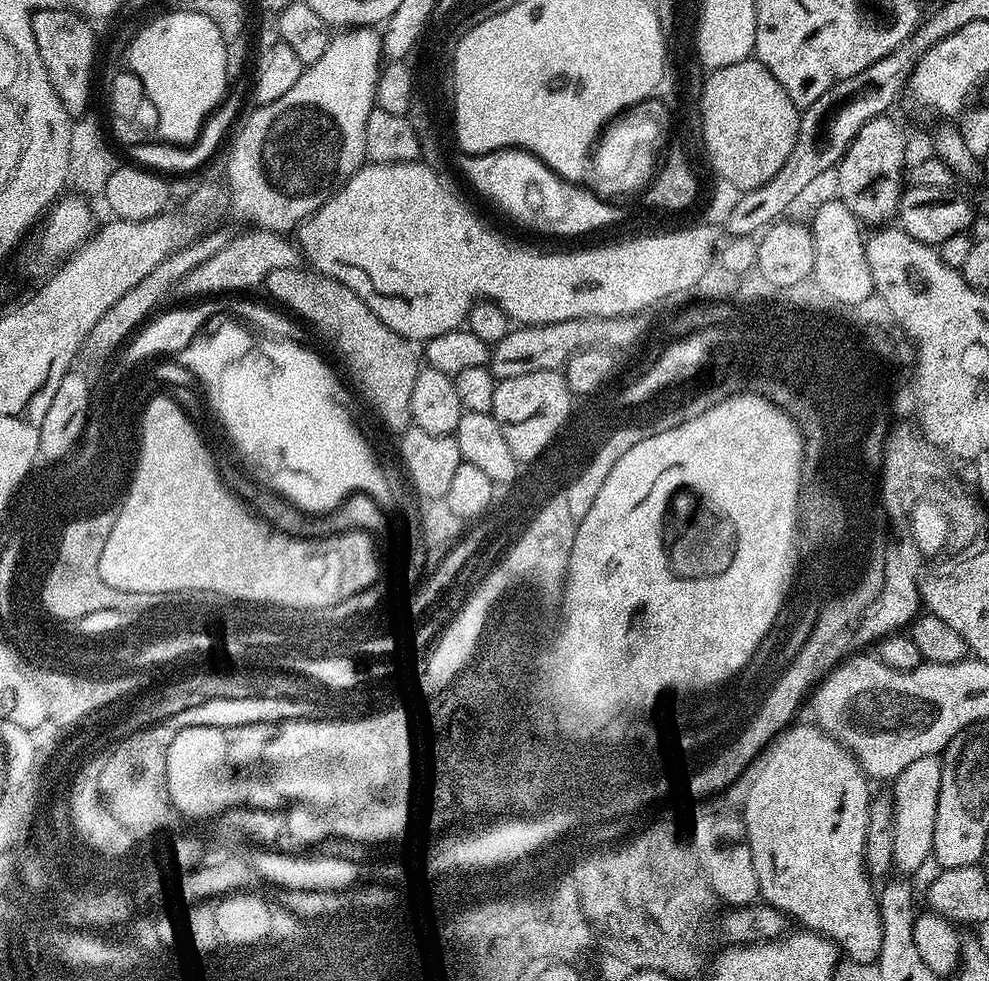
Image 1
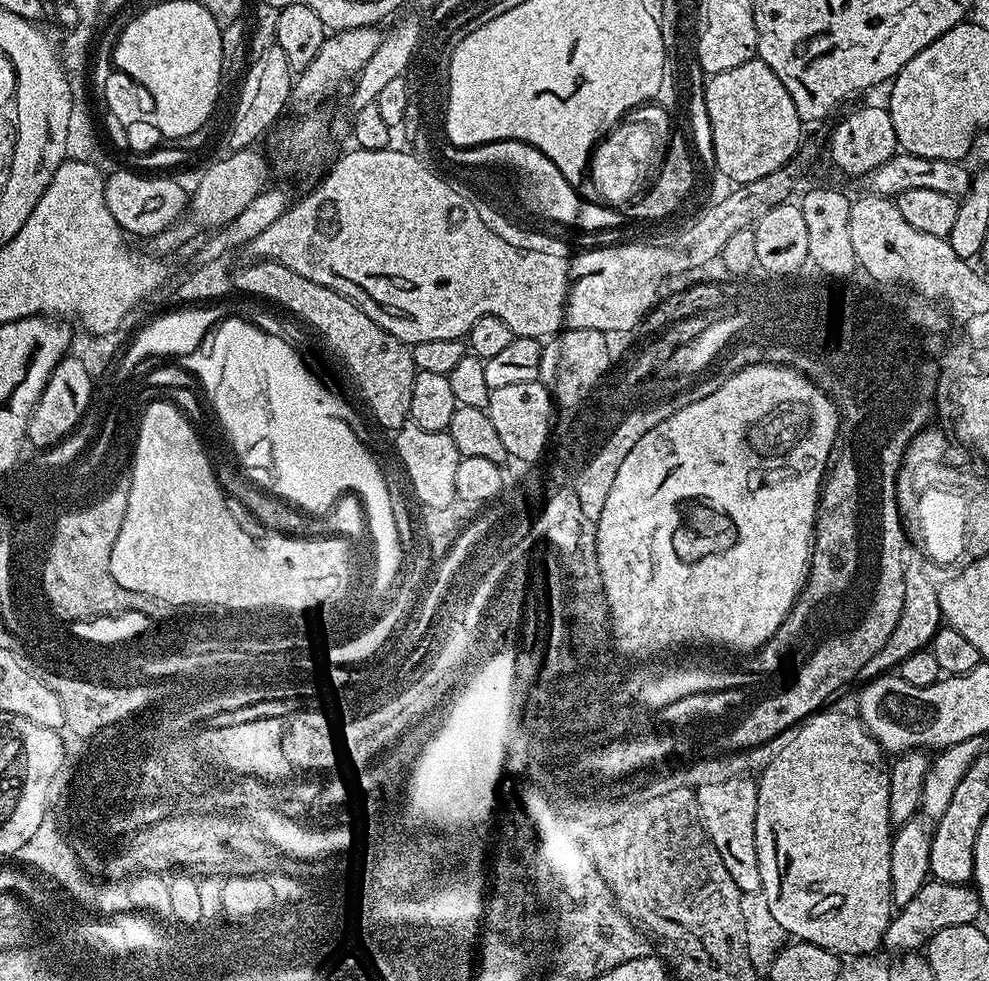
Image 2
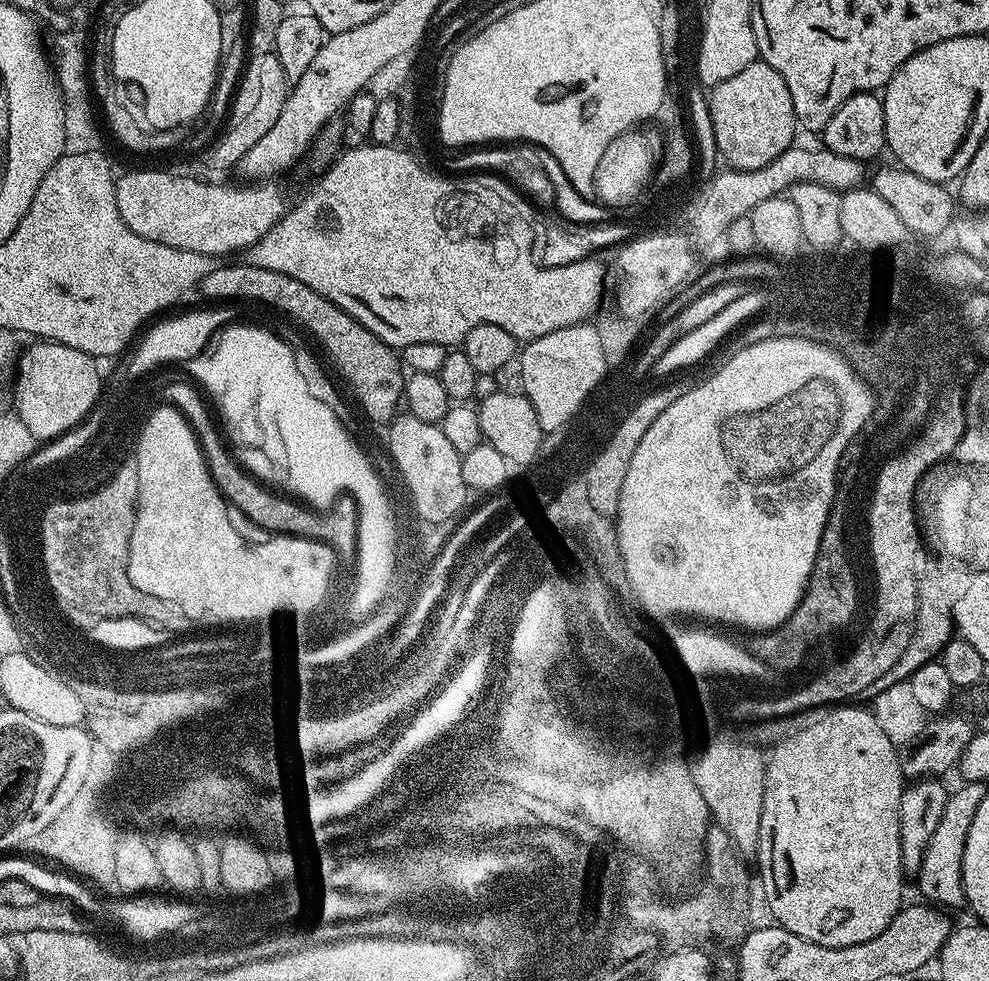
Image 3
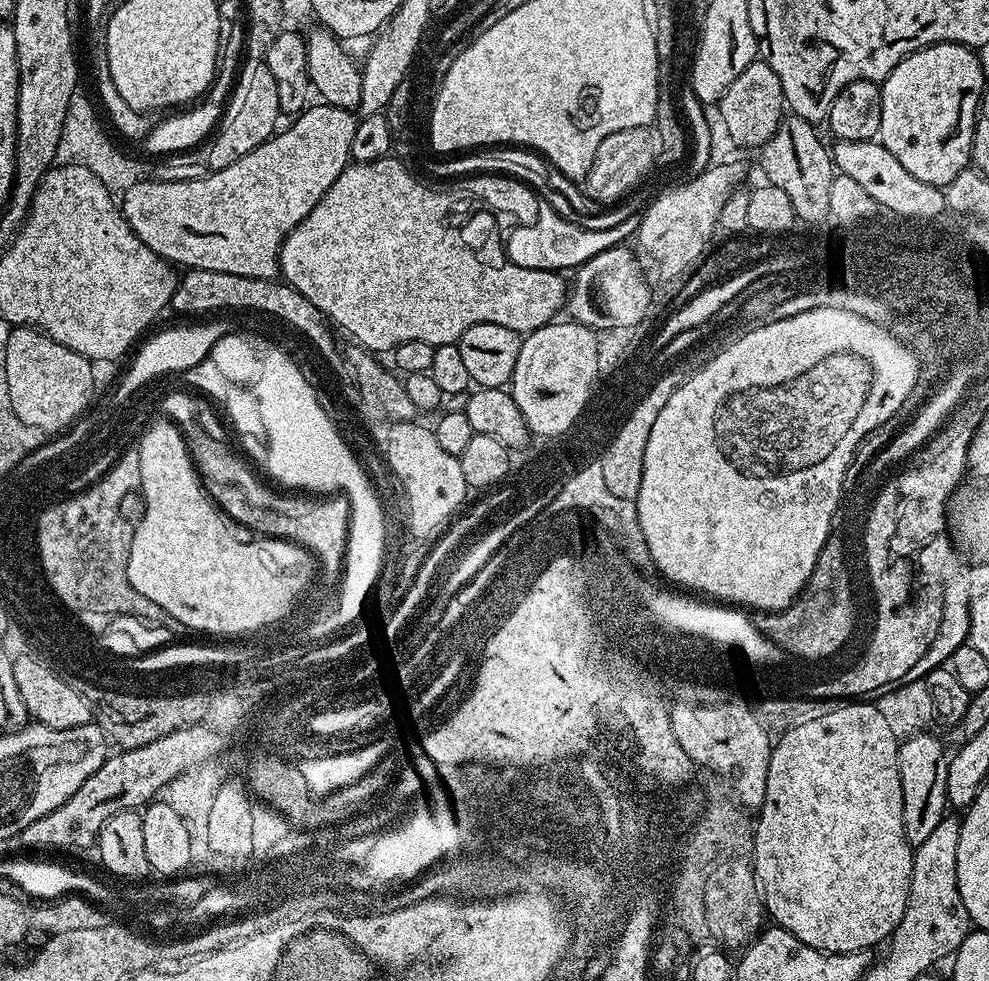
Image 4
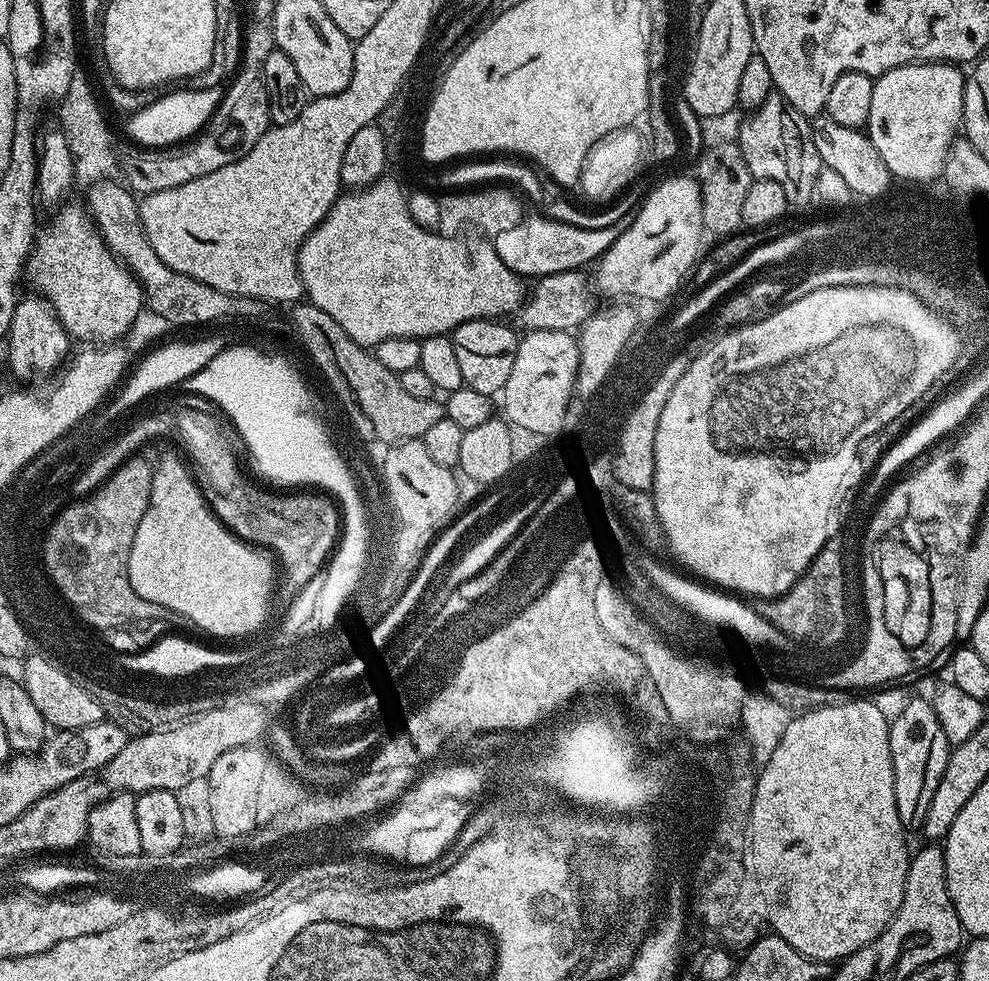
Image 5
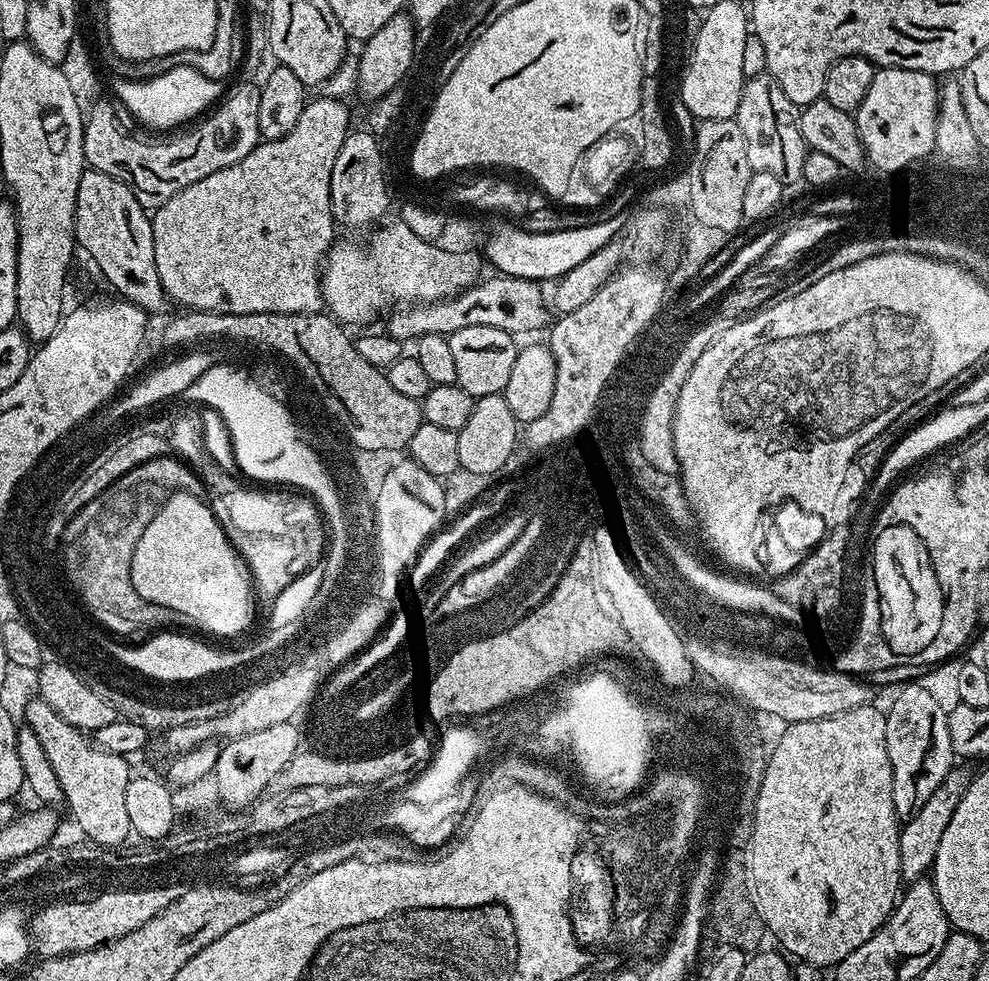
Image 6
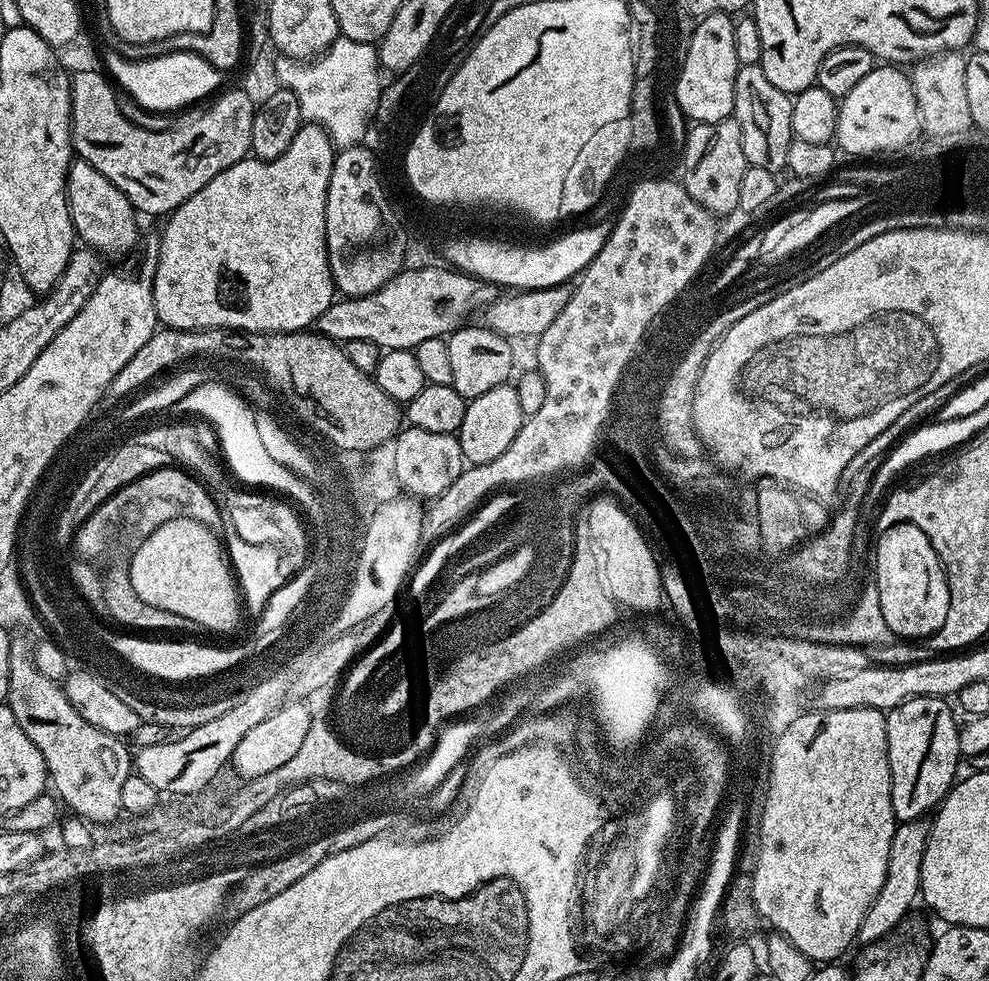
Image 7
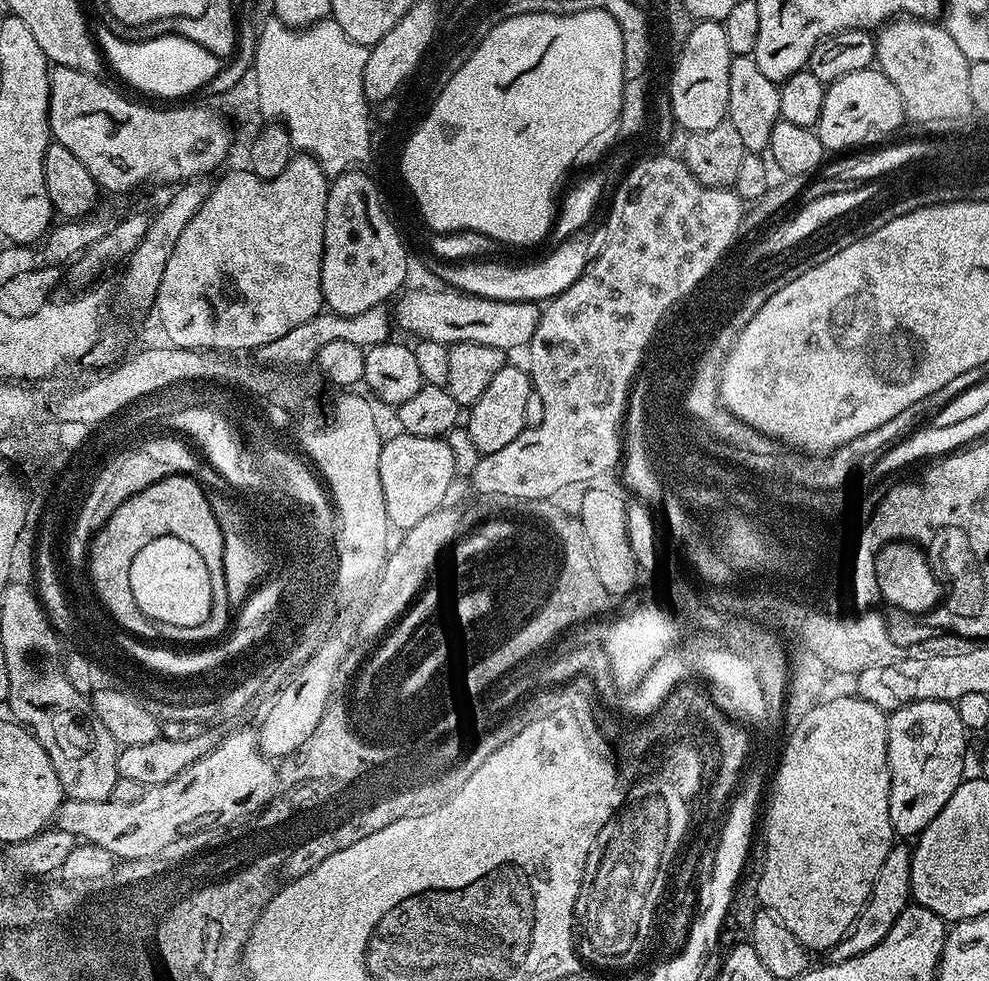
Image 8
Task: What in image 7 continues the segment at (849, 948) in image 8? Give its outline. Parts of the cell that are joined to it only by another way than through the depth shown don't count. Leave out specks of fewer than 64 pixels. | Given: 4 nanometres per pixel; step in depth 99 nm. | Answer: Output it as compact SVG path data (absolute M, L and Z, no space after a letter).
M924 818L897 823L894 838L890 842L886 882L882 882L882 890L878 890L878 898L874 898L870 910L866 910L866 918L862 918L862 926L856 935L861 945L876 944L893 935L905 923L903 920L907 918L908 911L915 906L916 900L918 904L921 899L922 854L926 854L926 842L930 838L931 829L931 823Z

